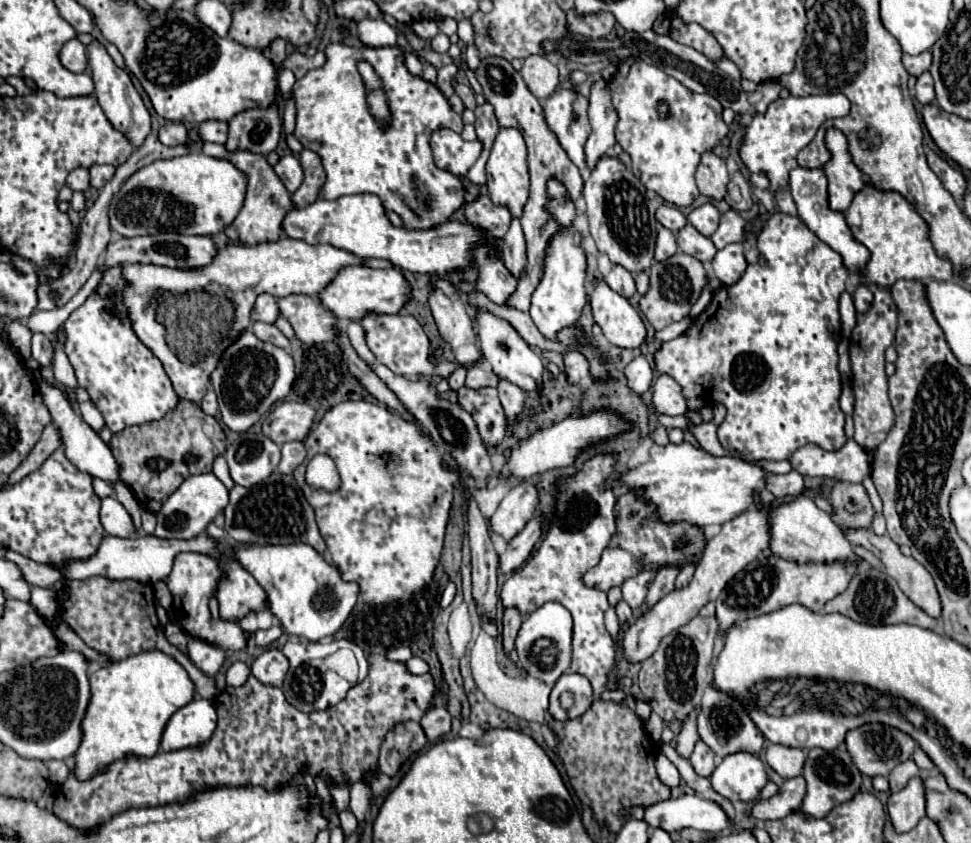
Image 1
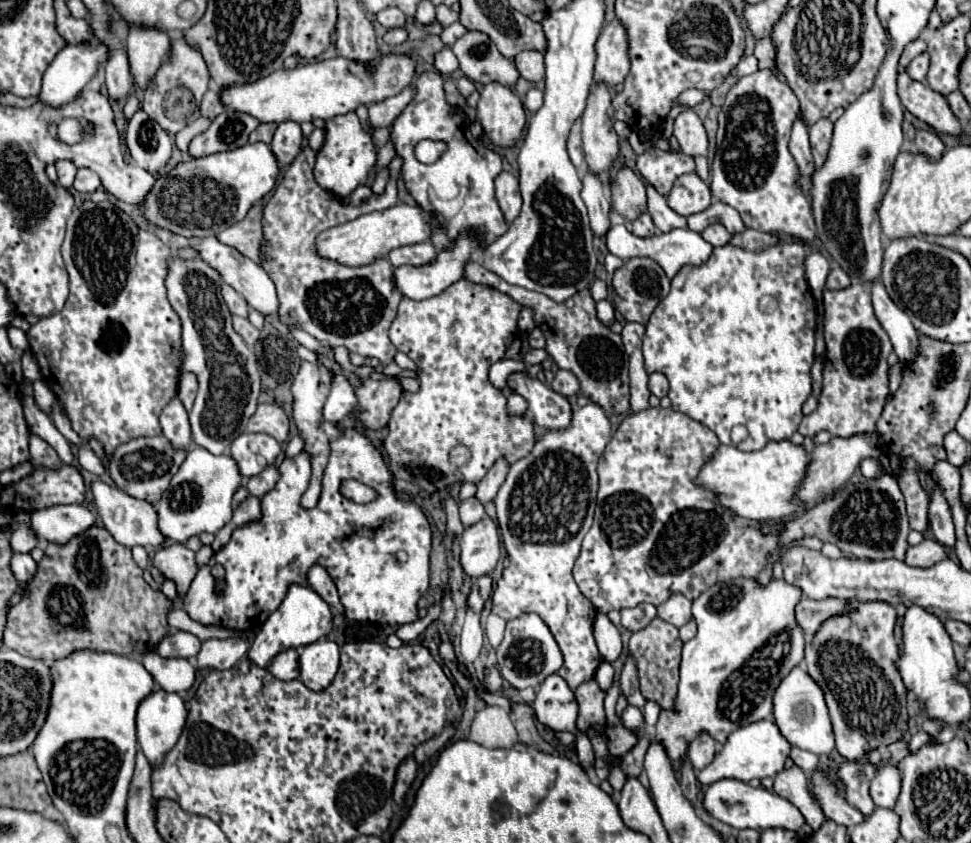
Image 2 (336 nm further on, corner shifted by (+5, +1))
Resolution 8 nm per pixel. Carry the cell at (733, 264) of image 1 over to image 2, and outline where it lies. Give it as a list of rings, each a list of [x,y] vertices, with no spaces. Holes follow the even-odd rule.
[[[713,224],[707,230],[703,230],[701,234],[711,246],[727,246],[731,242],[731,234],[727,234],[727,230],[721,224]]]

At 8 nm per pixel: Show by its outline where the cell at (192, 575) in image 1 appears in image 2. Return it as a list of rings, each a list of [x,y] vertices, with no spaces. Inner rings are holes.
[[[173,544],[165,550],[159,550],[153,564],[167,580],[173,580],[177,584],[177,594],[183,600],[183,594],[187,594],[187,586],[191,586],[199,570],[195,562],[195,552],[189,550],[185,544]]]

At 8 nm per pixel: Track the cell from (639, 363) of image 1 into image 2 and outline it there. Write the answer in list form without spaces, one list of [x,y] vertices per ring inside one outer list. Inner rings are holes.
[[[589,402],[583,408],[573,410],[571,424],[563,430],[547,430],[533,446],[533,450],[521,458],[519,462],[511,464],[511,470],[507,474],[507,480],[499,488],[495,496],[497,506],[497,522],[503,534],[503,544],[507,548],[509,566],[503,570],[501,580],[497,582],[497,590],[493,592],[493,612],[503,616],[505,620],[519,618],[521,612],[535,612],[543,618],[543,622],[549,626],[551,634],[555,636],[561,652],[563,652],[563,666],[559,670],[559,676],[565,678],[571,690],[581,686],[583,682],[589,682],[595,676],[595,670],[603,662],[595,640],[593,640],[593,620],[597,616],[595,606],[583,596],[579,590],[575,578],[573,578],[573,564],[579,556],[581,542],[591,528],[593,512],[597,504],[597,462],[611,440],[611,422],[605,410]]]

